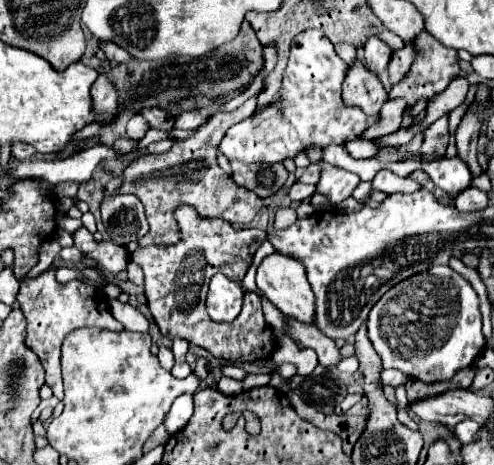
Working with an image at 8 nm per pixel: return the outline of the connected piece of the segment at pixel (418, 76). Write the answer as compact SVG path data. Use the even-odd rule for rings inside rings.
M422 31L412 43L414 47L414 61L412 61L412 67L410 71L404 75L404 79L400 81L400 85L388 93L388 99L408 99L408 101L416 101L418 97L434 97L438 93L442 93L448 83L458 77L460 73L460 59L458 59L458 53L454 49L448 49L444 47L440 41L436 41L428 31Z

